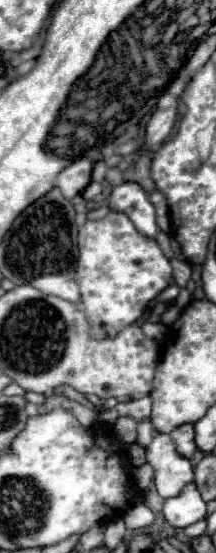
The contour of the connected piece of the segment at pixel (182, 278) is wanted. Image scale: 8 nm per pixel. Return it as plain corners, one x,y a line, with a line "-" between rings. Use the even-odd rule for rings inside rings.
172,258
170,260
172,268
174,268
174,280
180,288
184,288
192,276
192,266
186,262
186,260
178,260
178,258

